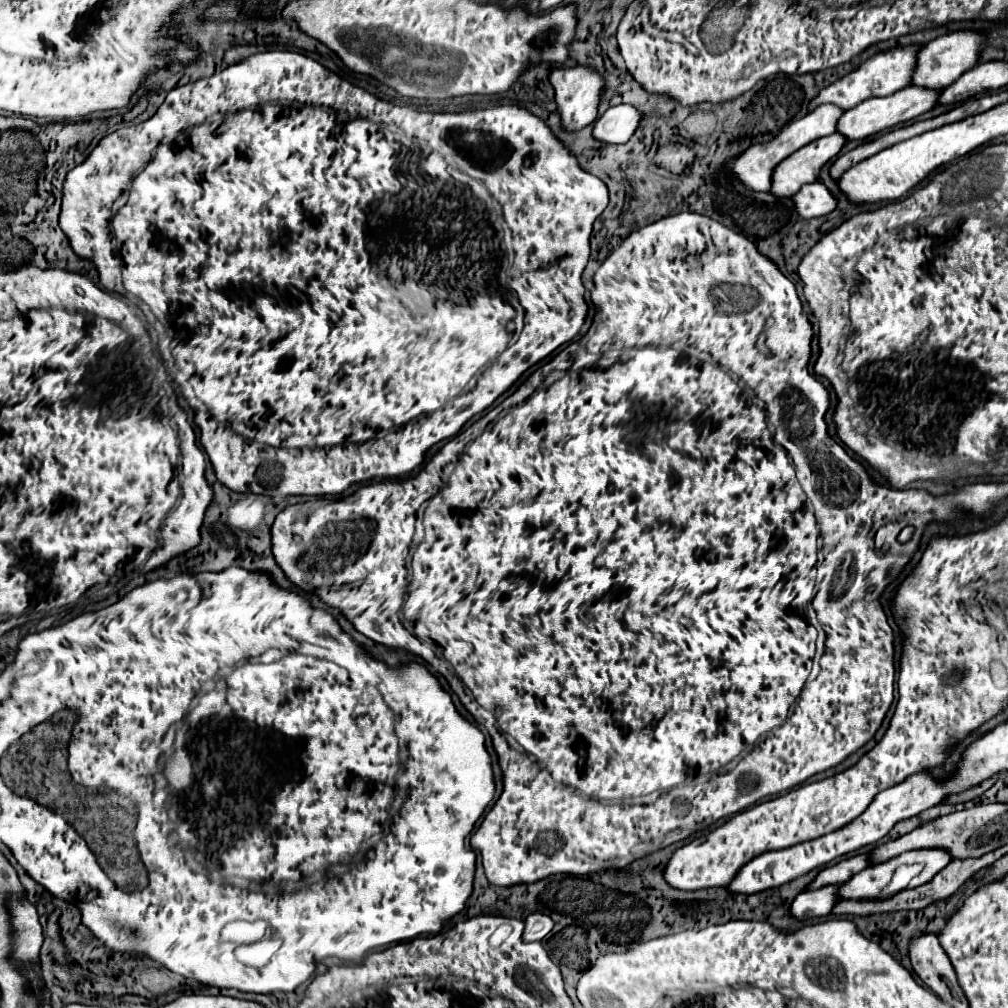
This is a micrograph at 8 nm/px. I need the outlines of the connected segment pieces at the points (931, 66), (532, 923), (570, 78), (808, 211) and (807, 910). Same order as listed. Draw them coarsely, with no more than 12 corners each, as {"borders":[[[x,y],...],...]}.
{"borders":[[[961,30],[919,50],[911,86],[943,90],[977,64],[983,40]],[[543,912],[525,920],[525,942],[543,940],[553,930],[553,920]],[[557,68],[561,128],[577,132],[597,118],[605,80],[591,68]],[[821,182],[791,198],[801,220],[825,216],[837,200]],[[837,884],[805,890],[789,912],[795,920],[827,916],[839,902]]]}

